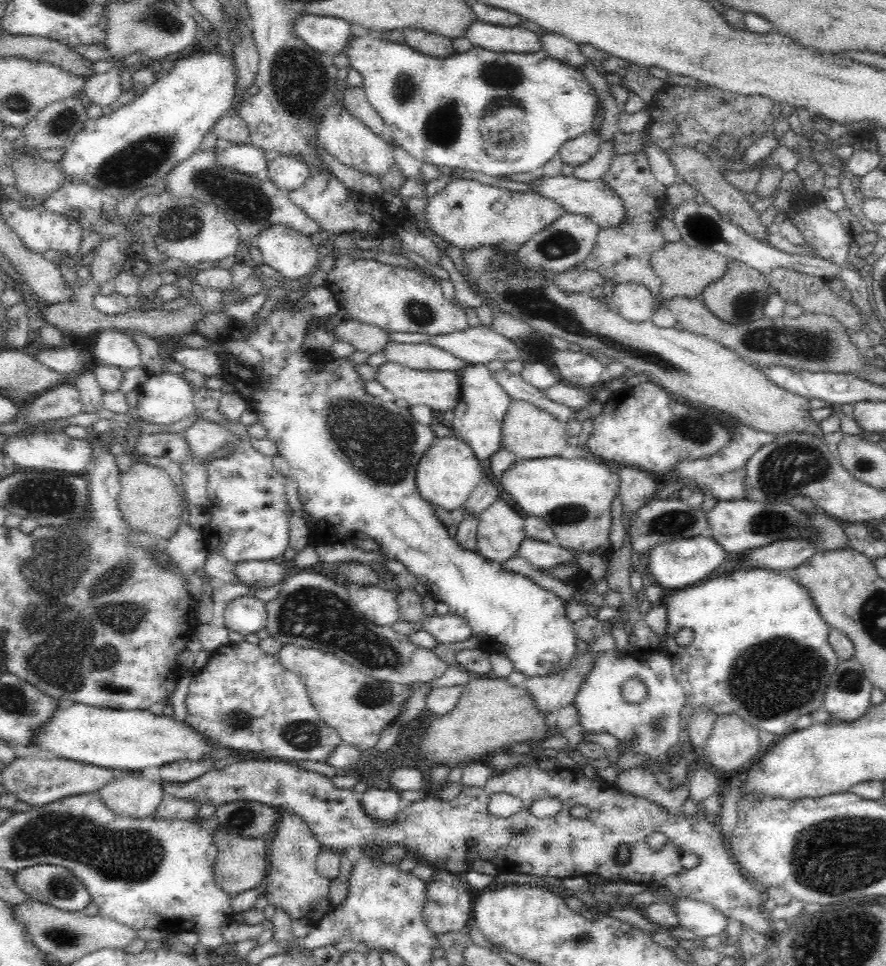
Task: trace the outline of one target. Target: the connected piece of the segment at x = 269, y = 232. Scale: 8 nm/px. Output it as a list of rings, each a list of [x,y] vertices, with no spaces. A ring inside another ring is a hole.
[[[274,225],[262,230],[255,240],[262,253],[263,264],[272,266],[284,278],[301,282],[318,268],[319,246],[301,231]]]

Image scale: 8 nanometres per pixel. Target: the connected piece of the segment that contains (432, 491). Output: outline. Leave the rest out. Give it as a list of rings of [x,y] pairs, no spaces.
[[[455,436],[435,438],[418,461],[415,485],[420,496],[435,507],[456,510],[466,502],[482,476],[480,462],[474,451]]]

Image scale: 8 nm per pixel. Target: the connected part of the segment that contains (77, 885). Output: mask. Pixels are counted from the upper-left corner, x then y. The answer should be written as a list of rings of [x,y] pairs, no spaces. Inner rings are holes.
[[[34,864],[17,870],[16,886],[30,899],[51,904],[64,911],[83,911],[91,901],[85,886],[70,869],[50,864]]]

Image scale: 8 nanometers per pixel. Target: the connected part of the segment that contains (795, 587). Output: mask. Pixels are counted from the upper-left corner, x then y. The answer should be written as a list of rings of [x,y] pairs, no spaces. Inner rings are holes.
[[[750,568],[750,570],[734,570],[728,576],[716,576],[706,582],[698,582],[696,586],[684,587],[666,592],[666,611],[668,626],[666,626],[666,646],[662,649],[672,662],[672,671],[676,682],[682,686],[686,693],[687,704],[693,708],[707,708],[713,710],[716,717],[736,715],[744,722],[750,724],[757,731],[767,731],[776,736],[786,736],[796,731],[795,722],[799,716],[814,712],[823,704],[823,698],[832,673],[838,664],[838,658],[828,643],[829,627],[820,617],[818,609],[810,593],[793,580],[789,573],[770,568]],[[690,628],[694,631],[694,643],[687,648],[679,648],[674,641],[674,636],[679,629]]]

